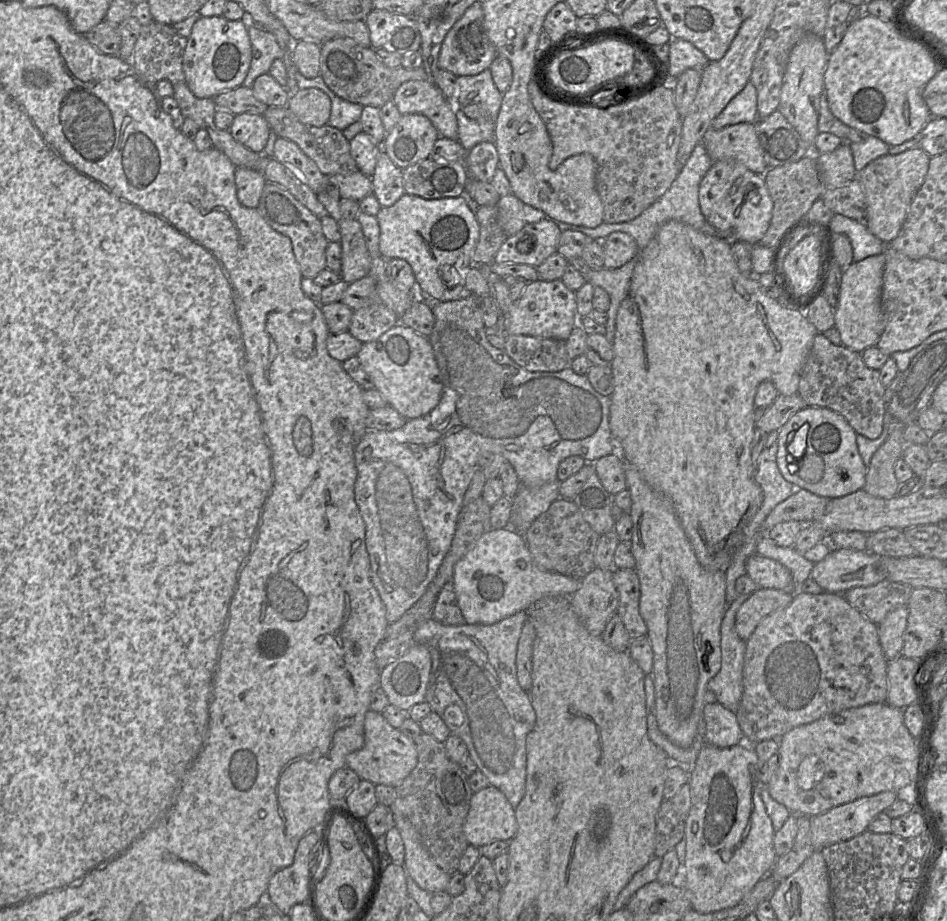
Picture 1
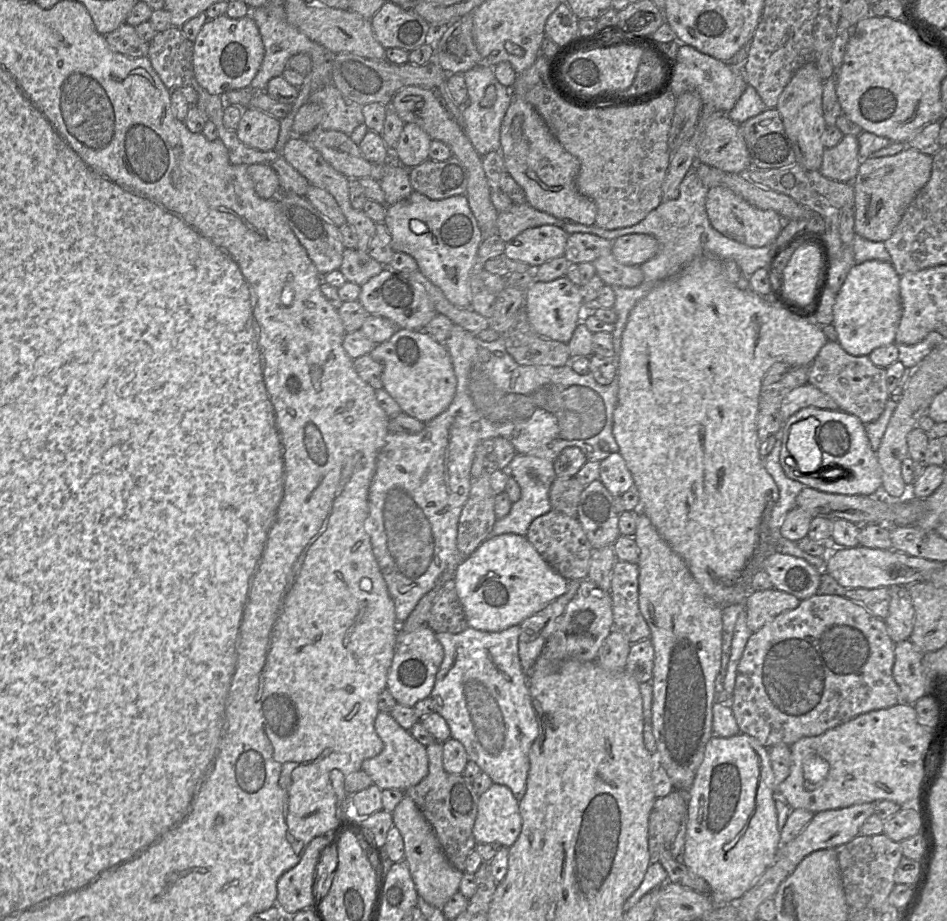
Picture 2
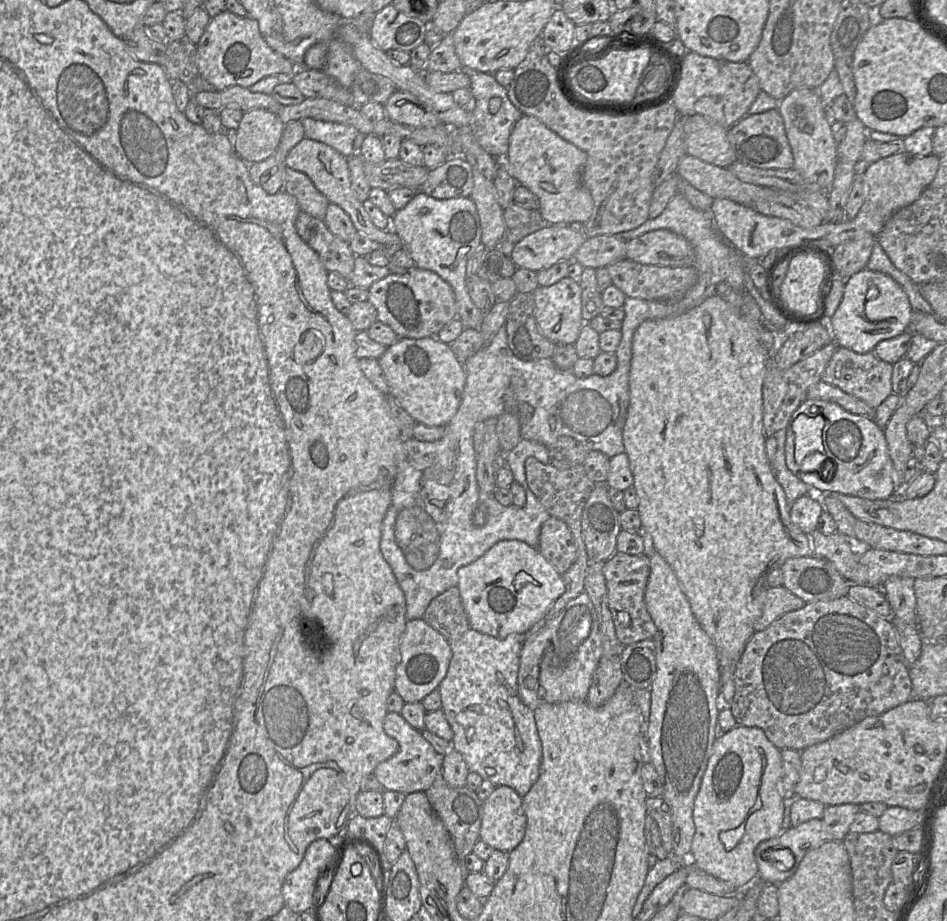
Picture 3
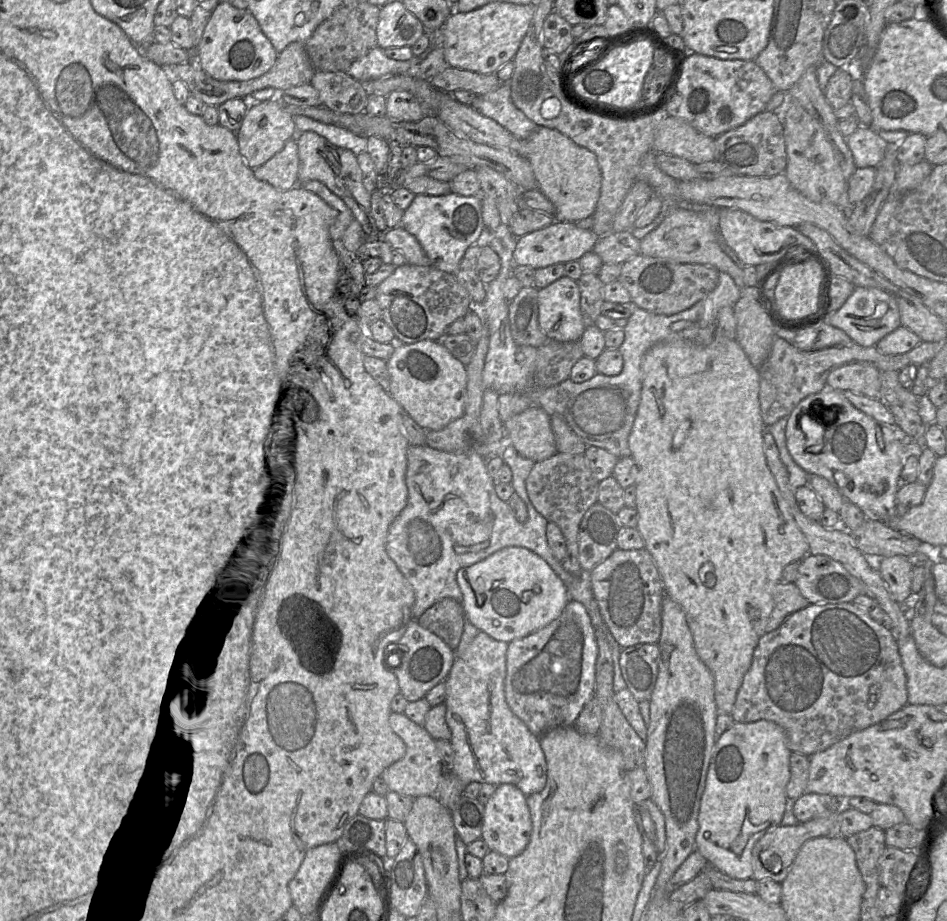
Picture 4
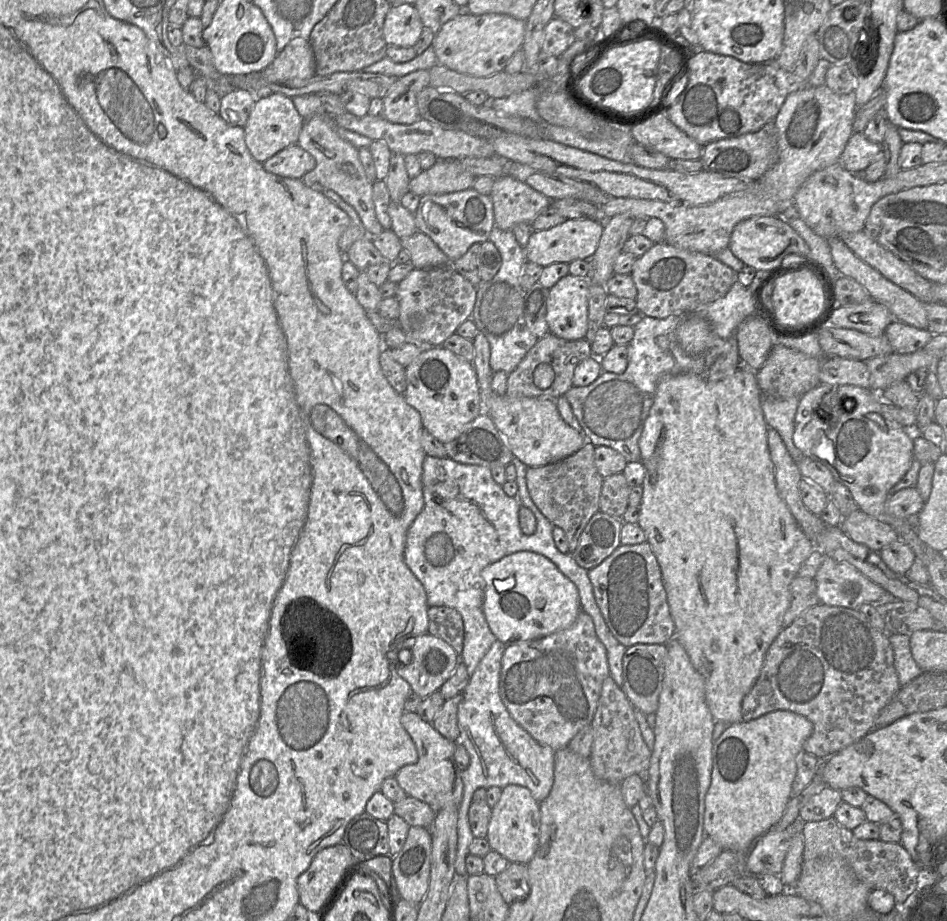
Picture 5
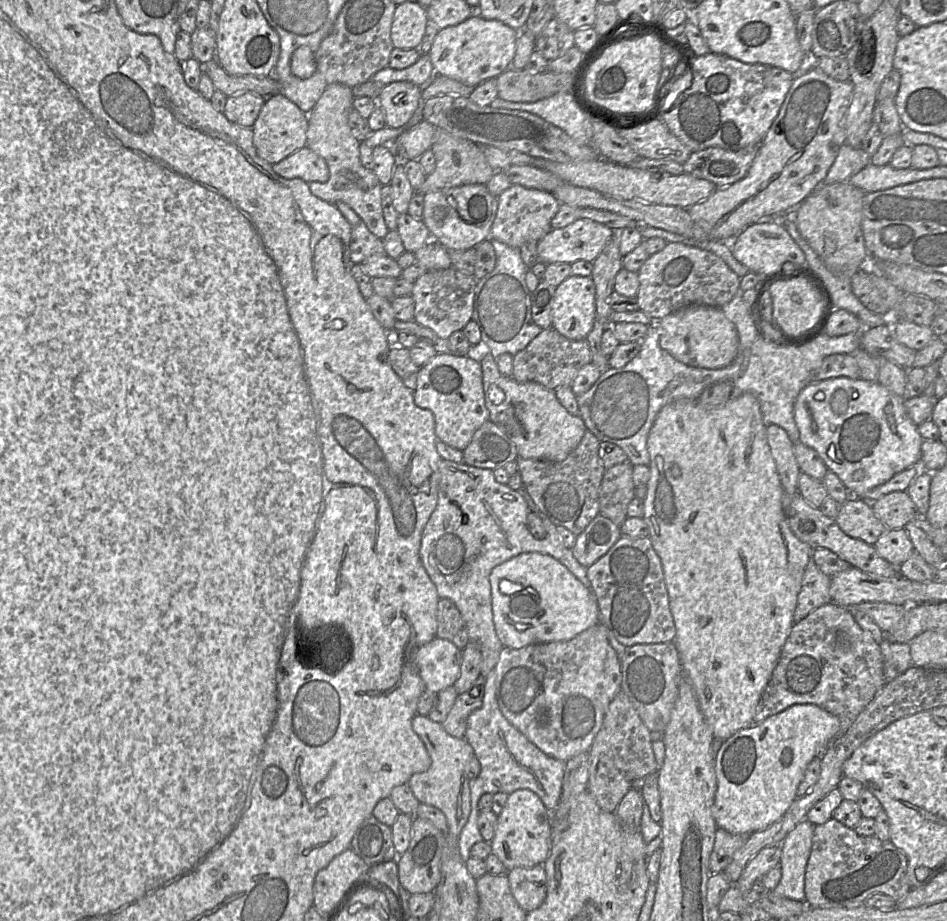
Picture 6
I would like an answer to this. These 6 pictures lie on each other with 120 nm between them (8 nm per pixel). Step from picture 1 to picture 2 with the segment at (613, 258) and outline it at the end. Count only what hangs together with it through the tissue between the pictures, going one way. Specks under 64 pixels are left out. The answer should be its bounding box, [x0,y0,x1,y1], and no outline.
[612,234,659,265]

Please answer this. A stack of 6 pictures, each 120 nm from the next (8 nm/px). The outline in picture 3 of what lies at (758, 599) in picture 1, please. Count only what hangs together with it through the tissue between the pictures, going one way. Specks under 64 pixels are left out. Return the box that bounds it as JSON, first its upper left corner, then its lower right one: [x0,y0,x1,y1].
[754,586,806,632]

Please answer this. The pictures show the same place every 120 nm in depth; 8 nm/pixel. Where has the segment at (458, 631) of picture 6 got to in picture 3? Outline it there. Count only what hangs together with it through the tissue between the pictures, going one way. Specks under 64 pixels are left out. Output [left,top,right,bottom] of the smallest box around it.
[422,586,470,644]

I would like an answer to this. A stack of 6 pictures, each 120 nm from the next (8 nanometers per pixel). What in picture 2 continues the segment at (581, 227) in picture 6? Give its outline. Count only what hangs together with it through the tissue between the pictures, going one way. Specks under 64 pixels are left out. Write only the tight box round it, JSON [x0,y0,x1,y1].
[506,225,569,271]

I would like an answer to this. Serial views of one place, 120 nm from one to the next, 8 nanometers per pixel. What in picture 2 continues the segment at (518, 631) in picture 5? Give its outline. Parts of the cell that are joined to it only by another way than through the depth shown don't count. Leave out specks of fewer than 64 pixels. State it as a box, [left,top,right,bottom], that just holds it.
[454,533,569,632]

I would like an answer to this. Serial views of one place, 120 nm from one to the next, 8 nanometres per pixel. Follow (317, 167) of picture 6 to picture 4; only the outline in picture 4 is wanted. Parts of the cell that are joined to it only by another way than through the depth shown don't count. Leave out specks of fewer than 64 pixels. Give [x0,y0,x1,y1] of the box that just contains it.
[253,138,299,190]

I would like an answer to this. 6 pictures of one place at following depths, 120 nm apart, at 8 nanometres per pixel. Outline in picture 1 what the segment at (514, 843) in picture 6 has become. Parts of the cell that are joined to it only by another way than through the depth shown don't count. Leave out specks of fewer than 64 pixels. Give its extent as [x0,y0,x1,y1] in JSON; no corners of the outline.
[463,785,517,847]

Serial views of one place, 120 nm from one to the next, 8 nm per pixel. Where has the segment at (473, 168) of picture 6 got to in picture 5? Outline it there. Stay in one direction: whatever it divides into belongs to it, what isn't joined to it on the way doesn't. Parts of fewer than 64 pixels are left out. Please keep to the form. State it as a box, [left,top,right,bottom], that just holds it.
[409,159,475,196]

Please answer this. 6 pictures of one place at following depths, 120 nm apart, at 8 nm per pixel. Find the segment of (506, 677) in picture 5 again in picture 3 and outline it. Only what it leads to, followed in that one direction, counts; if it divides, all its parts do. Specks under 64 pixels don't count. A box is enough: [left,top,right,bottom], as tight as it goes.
[518,591,603,711]

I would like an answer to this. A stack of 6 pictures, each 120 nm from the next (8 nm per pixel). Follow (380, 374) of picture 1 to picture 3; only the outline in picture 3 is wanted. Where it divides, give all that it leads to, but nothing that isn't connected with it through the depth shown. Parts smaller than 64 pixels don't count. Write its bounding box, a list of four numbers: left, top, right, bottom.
[378,337,466,426]

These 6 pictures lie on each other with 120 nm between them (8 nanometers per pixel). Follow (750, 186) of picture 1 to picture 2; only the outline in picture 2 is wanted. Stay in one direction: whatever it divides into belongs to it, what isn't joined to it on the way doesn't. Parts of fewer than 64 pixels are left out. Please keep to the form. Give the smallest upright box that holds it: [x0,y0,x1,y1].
[706,186,784,247]

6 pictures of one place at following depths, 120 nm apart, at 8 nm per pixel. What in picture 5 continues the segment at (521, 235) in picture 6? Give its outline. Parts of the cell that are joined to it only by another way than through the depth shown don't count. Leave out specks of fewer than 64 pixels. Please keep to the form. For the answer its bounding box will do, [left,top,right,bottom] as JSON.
[489,176,552,230]

